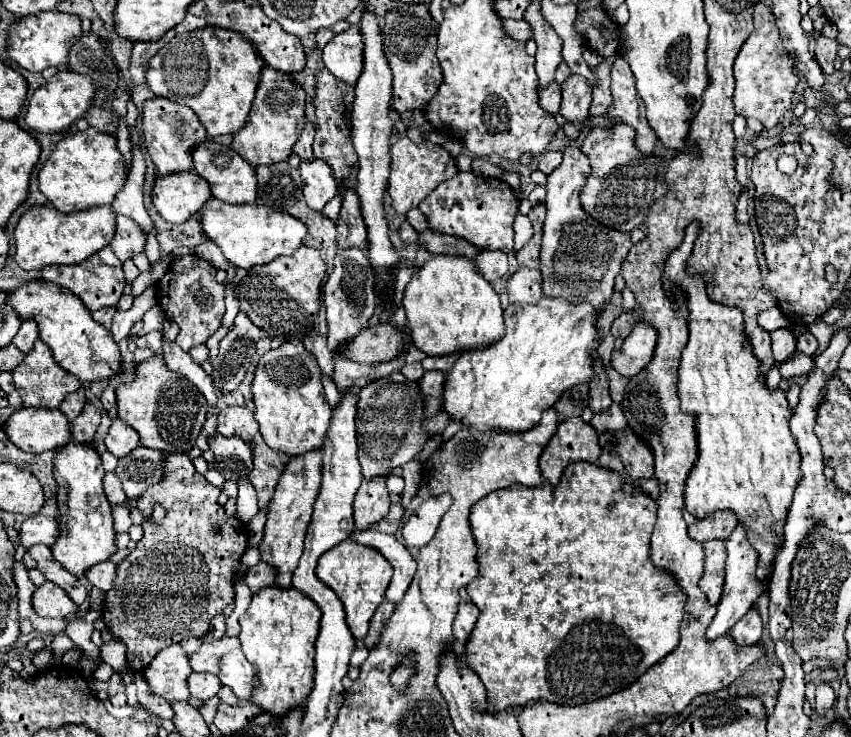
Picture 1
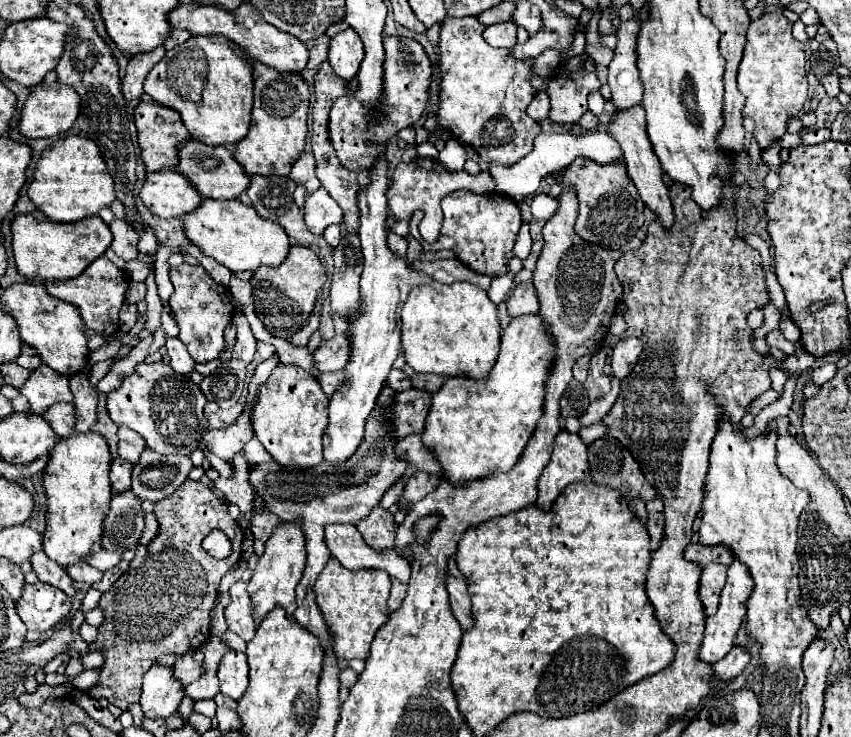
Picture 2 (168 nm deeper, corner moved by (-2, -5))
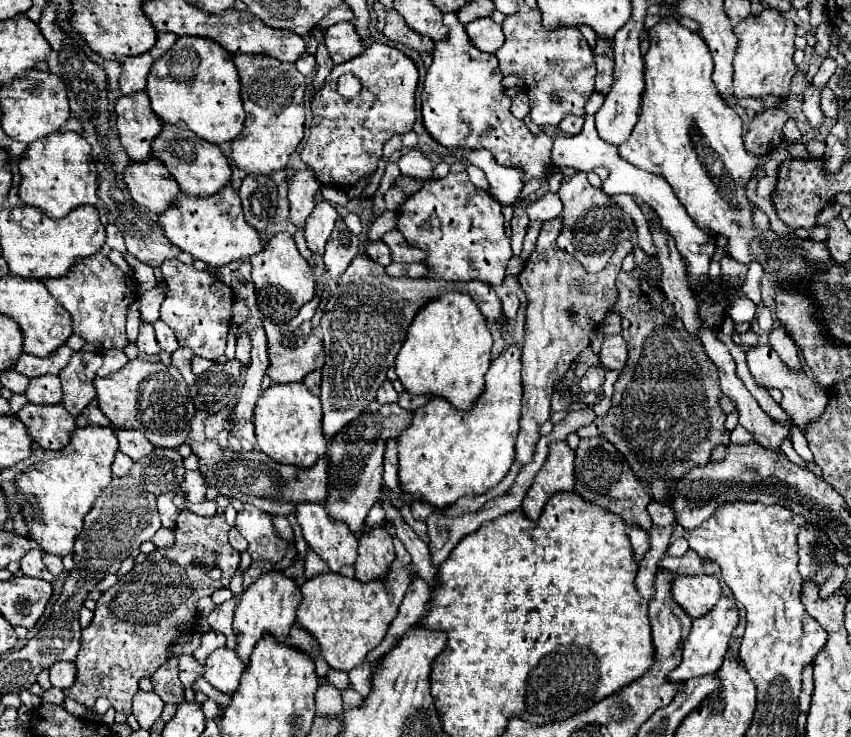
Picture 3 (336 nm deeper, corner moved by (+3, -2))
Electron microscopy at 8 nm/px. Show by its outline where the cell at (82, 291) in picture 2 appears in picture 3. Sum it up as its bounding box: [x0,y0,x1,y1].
[45,253,137,351]

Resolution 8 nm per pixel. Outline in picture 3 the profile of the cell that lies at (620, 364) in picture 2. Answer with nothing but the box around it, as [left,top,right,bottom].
[599,335,627,371]

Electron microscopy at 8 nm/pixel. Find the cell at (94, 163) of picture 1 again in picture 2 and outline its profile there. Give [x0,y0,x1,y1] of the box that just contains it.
[28,136,114,222]

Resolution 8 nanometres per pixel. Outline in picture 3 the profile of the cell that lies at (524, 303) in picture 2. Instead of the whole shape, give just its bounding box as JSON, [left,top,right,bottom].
[501,293,519,319]

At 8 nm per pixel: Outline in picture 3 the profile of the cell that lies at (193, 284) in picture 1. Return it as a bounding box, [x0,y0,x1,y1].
[161,259,233,359]

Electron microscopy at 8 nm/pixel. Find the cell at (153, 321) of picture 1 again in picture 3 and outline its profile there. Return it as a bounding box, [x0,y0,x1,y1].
[153,321,179,355]

